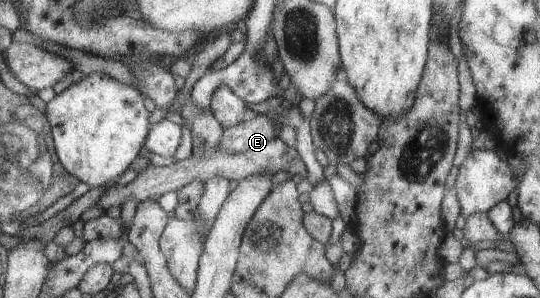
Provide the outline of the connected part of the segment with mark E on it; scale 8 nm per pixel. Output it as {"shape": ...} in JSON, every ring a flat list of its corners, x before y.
{"shape":[[252,114,245,121,234,126,224,128,220,149,210,156,193,156,174,162,166,166,156,166,151,164,144,170,139,171,138,176,125,185,115,183,109,187,99,198,96,207,104,211,100,217,89,220,84,225,84,240,88,243,93,240,116,238,127,231,122,219,114,219,107,216,109,207,121,207,127,200,142,202,145,200,157,200,168,191,177,191,180,187,199,180,205,183,214,177,224,177,225,179,241,181,246,177,259,174,275,174,277,171,289,171,293,176,301,175,304,179,307,170,298,151,285,144,278,134,276,121,267,114]]}

